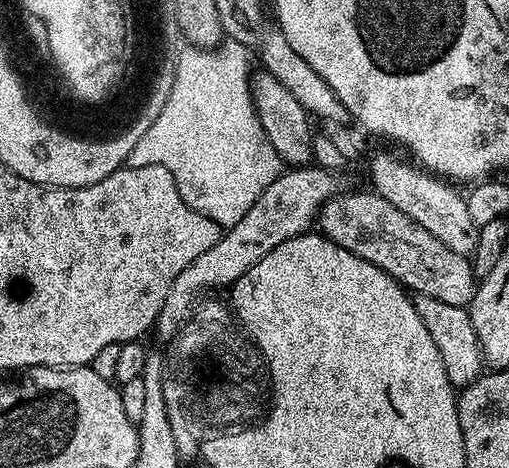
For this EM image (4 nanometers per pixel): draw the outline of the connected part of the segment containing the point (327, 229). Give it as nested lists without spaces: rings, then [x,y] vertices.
[[[343,192],[335,198],[329,198],[318,213],[316,226],[328,240],[368,260],[368,264],[376,264],[376,268],[388,272],[407,291],[433,296],[436,300],[444,300],[444,304],[465,307],[469,307],[474,299],[476,279],[471,259],[440,244],[432,232],[420,228],[416,220],[408,220],[400,208],[392,208],[388,200],[376,193]]]

